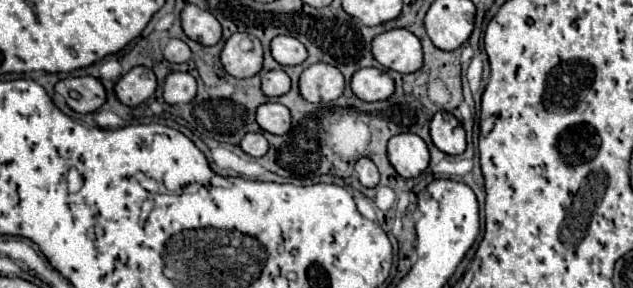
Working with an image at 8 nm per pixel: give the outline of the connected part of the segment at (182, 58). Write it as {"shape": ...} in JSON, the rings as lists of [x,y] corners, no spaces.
{"shape":[[[171,38],[167,42],[167,46],[163,48],[163,56],[167,62],[187,62],[191,58],[191,50],[189,46],[183,42],[183,40],[177,40],[177,38]]]}

